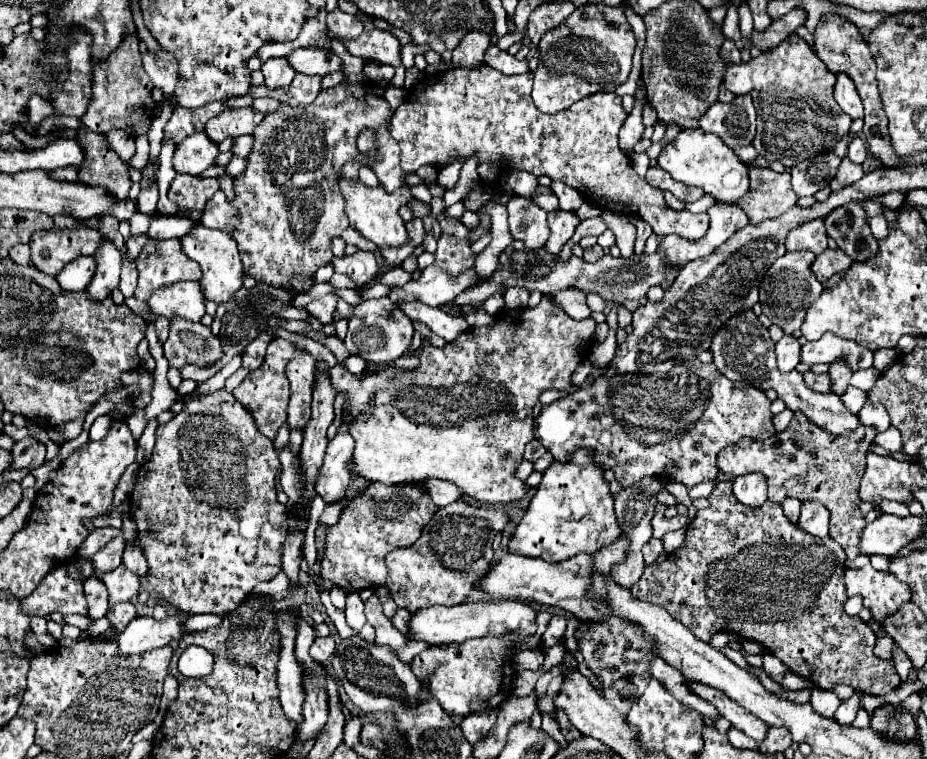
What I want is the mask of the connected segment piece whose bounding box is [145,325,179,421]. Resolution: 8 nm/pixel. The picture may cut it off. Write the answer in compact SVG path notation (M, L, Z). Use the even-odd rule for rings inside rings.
M147 325L145 337L149 341L149 351L151 351L151 355L153 355L155 363L157 363L155 385L153 385L153 393L151 393L153 401L145 407L145 421L151 421L159 413L167 411L179 399L179 395L177 395L177 391L171 385L167 385L169 364L163 353L163 349L161 349L161 343L159 343L159 339L155 335L155 327L153 325Z

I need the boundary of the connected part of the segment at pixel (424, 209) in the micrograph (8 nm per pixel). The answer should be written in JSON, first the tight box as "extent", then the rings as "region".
{"extent":[407,199,431,219],"region":[[[419,199],[409,201],[407,207],[413,211],[413,217],[419,217],[419,219],[423,219],[423,217],[427,217],[427,215],[431,213],[431,205],[429,205],[429,203],[423,203],[423,201],[419,201]]]}

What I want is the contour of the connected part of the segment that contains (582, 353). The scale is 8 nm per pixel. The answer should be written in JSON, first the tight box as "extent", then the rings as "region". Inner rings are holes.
{"extent":[327,295,595,505],"region":[[[543,295],[541,303],[537,307],[507,309],[507,311],[503,309],[497,315],[497,321],[495,321],[493,327],[471,327],[465,333],[461,333],[455,341],[447,343],[443,349],[437,349],[437,347],[429,345],[427,327],[421,333],[423,335],[427,333],[427,335],[425,335],[425,341],[423,341],[421,365],[415,371],[401,371],[397,367],[383,367],[383,369],[377,369],[377,371],[371,371],[371,373],[365,373],[365,375],[353,375],[343,365],[335,365],[333,369],[327,371],[329,381],[333,383],[333,389],[337,393],[343,393],[345,395],[345,405],[349,405],[347,411],[341,413],[341,423],[349,425],[349,433],[355,439],[353,467],[351,467],[353,473],[359,475],[359,477],[365,477],[369,481],[379,481],[383,485],[417,483],[417,481],[425,481],[425,479],[443,479],[443,481],[451,481],[457,487],[461,487],[465,491],[465,495],[469,495],[471,499],[481,501],[481,503],[491,503],[491,505],[505,505],[505,503],[521,499],[529,491],[529,487],[515,477],[515,471],[517,471],[519,463],[523,461],[525,445],[533,439],[533,405],[537,403],[537,397],[547,389],[571,389],[573,387],[571,373],[581,363],[581,359],[587,357],[587,353],[591,349],[591,339],[593,339],[593,333],[595,333],[595,321],[591,317],[587,317],[583,321],[575,321],[557,303],[553,303],[551,295]],[[369,401],[373,401],[373,411],[365,421],[359,423],[357,419],[359,419],[359,415],[363,415],[369,409]]]}

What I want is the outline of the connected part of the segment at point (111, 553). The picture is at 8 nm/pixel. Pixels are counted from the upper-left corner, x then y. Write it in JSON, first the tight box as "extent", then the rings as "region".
{"extent":[93,533,125,577],"region":[[[119,533],[113,541],[109,541],[101,551],[97,551],[97,553],[93,555],[93,565],[95,565],[97,577],[101,577],[101,575],[107,573],[107,571],[113,571],[113,569],[121,563],[123,549],[125,549],[125,539],[123,539],[123,535]]]}

